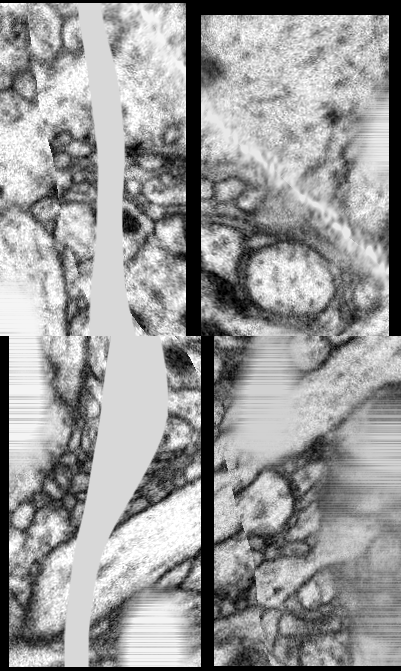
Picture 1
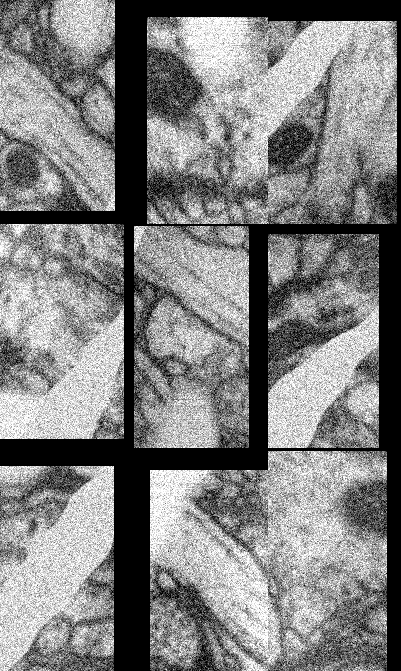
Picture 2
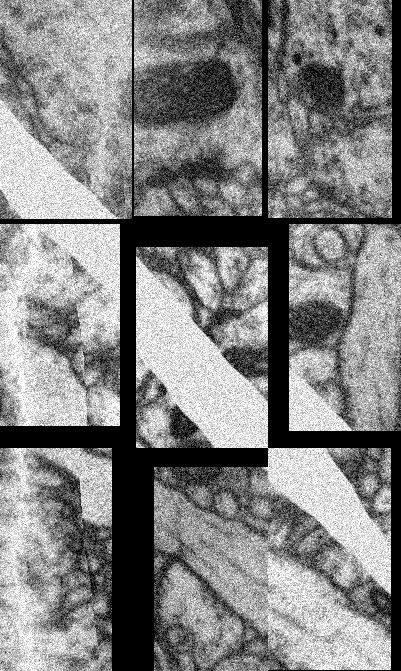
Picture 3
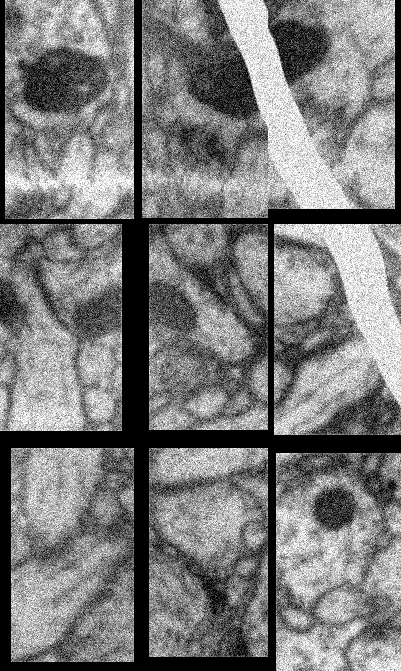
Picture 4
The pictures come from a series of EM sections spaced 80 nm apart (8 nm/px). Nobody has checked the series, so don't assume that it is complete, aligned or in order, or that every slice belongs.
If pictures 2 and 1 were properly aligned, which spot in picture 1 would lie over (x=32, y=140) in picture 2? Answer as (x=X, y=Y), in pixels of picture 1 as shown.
(x=384, y=387)

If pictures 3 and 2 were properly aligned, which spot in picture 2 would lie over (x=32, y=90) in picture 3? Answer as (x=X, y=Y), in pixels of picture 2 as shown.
(x=273, y=581)

